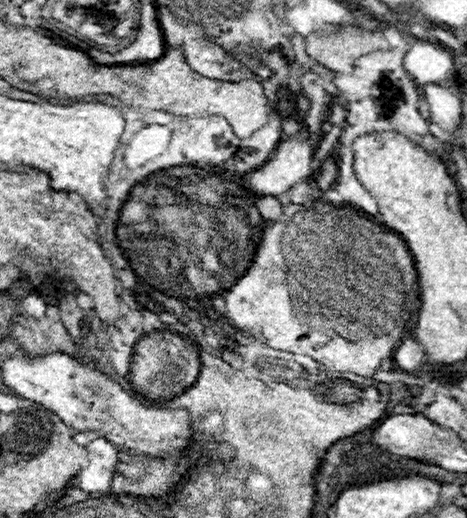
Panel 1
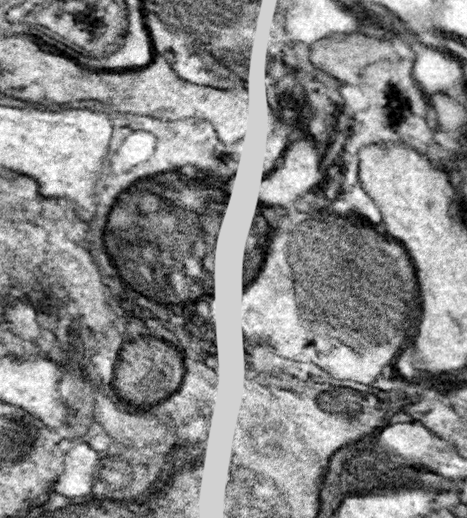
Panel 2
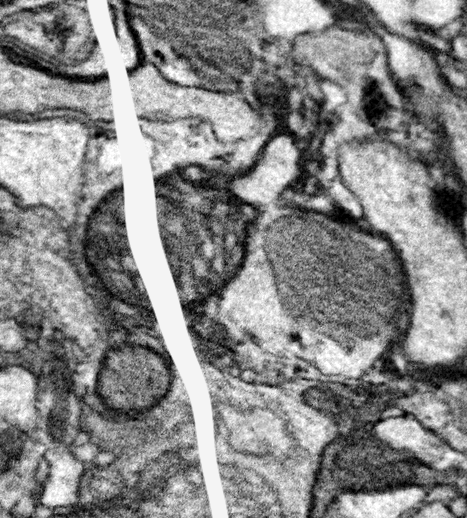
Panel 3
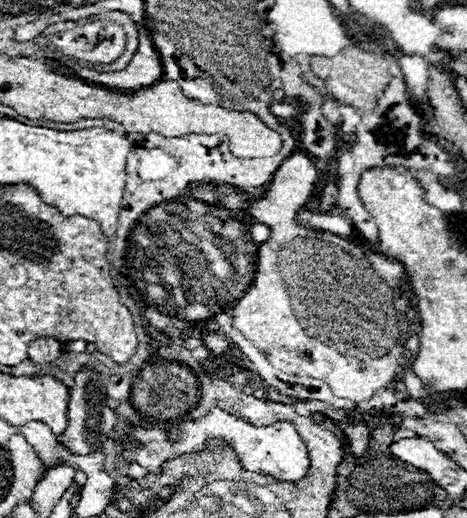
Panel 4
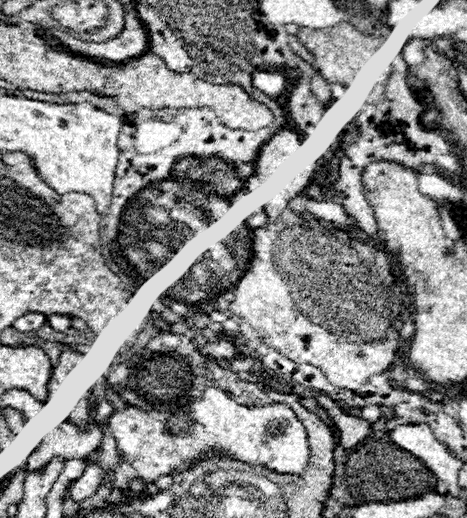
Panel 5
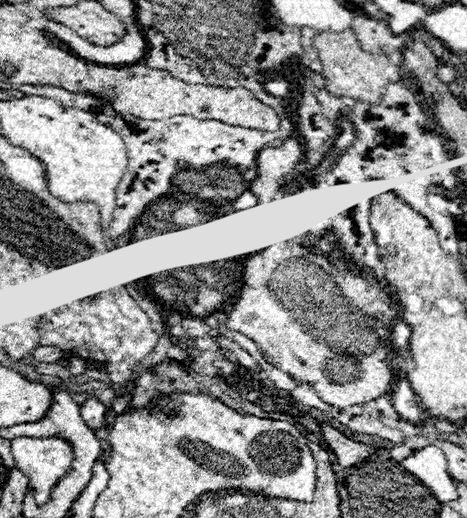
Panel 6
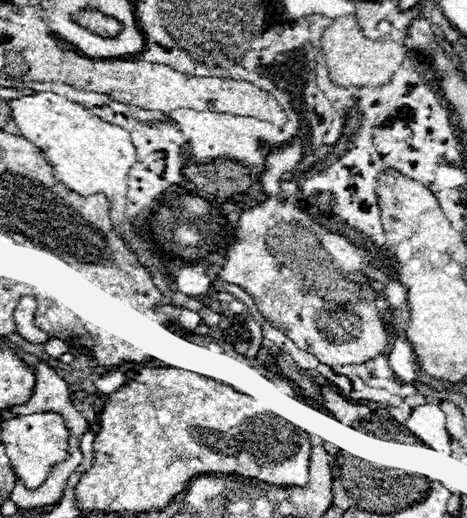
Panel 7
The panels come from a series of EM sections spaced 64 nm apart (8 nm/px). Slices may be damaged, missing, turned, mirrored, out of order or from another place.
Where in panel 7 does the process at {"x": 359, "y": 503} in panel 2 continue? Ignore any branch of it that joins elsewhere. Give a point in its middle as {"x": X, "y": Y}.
{"x": 428, "y": 512}

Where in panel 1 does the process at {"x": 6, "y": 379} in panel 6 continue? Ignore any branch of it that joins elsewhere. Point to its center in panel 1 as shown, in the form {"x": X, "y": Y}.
{"x": 60, "y": 381}

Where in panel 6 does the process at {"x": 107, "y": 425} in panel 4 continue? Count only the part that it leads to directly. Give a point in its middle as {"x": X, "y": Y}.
{"x": 93, "y": 413}

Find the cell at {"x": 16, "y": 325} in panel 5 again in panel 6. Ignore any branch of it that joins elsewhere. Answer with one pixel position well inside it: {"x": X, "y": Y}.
{"x": 49, "y": 355}

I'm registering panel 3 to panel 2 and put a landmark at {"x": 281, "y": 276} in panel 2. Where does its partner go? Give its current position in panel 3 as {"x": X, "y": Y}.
{"x": 262, "y": 272}

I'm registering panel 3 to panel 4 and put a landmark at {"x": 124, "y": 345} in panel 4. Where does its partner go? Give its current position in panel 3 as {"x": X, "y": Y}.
{"x": 91, "y": 333}

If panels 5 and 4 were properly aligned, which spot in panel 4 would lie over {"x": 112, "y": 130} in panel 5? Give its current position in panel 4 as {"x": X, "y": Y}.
{"x": 122, "y": 154}

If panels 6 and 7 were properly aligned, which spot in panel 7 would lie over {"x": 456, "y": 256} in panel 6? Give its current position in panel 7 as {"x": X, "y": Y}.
{"x": 459, "y": 224}

